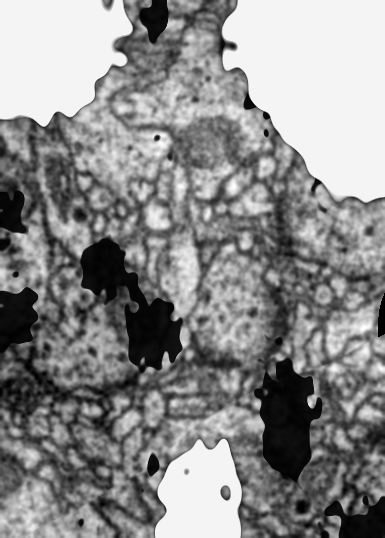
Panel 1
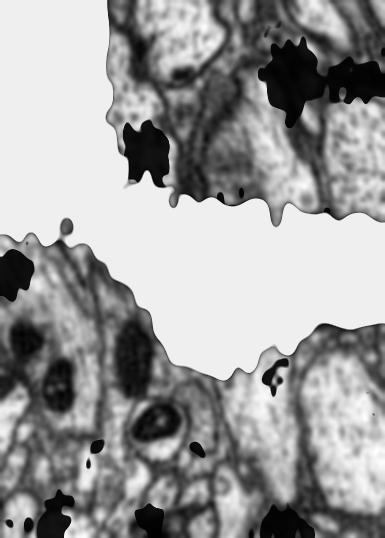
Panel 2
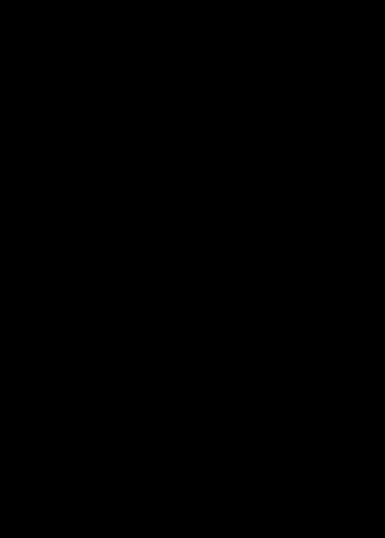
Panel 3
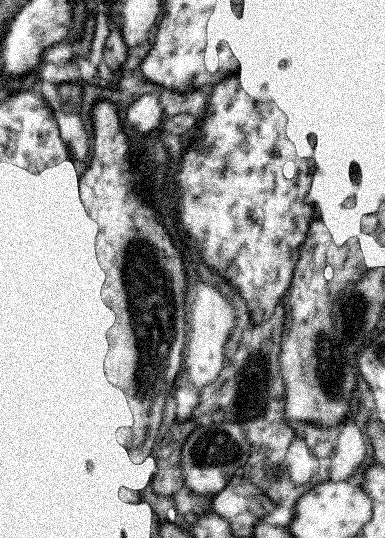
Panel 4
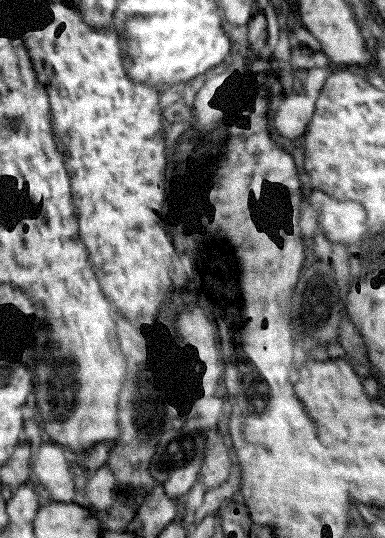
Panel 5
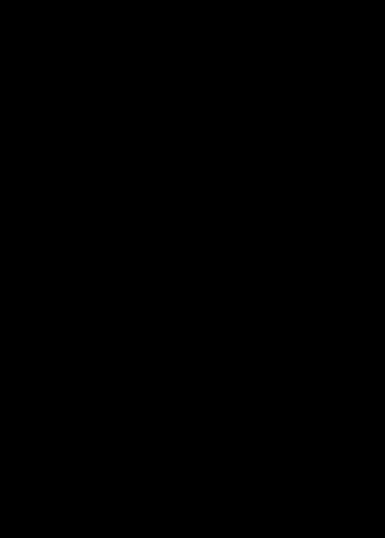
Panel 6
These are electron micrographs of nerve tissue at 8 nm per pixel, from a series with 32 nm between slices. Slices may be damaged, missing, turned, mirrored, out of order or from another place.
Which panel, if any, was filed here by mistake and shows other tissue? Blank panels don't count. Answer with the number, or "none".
1

